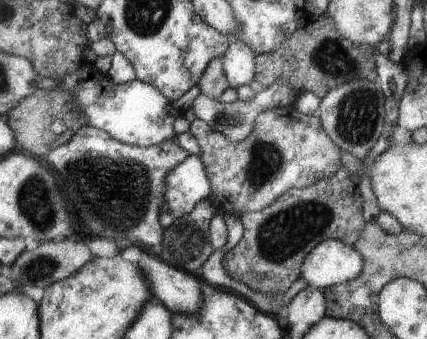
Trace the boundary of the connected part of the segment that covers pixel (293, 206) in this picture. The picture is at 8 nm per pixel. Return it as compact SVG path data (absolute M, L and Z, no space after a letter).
M341 167L339 171L329 177L323 178L306 188L291 188L279 196L266 208L240 214L244 224L244 237L224 256L224 270L231 279L250 287L254 292L278 296L287 293L287 289L302 275L302 267L306 255L328 239L343 240L353 245L359 241L361 231L366 227L366 221L361 215L363 198L360 194L359 178L355 178Z

